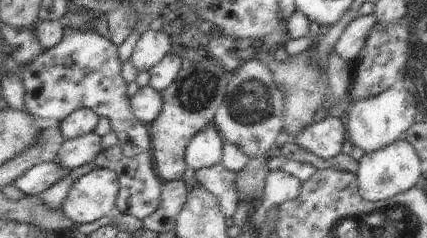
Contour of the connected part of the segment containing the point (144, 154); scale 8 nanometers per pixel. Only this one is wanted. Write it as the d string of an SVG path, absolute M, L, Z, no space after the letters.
M67 27L62 35L62 40L53 46L51 50L45 51L39 58L31 62L31 66L22 68L19 72L24 87L25 109L34 117L41 118L47 124L59 124L65 120L71 112L77 108L91 108L99 117L105 117L111 122L111 131L115 133L122 149L121 160L111 165L111 169L117 174L119 180L119 191L116 197L116 212L131 215L143 221L147 216L156 212L161 204L164 183L156 174L151 134L145 123L141 123L131 112L130 99L126 92L127 82L122 76L122 62L118 56L118 47L109 39L92 30L77 30Z

